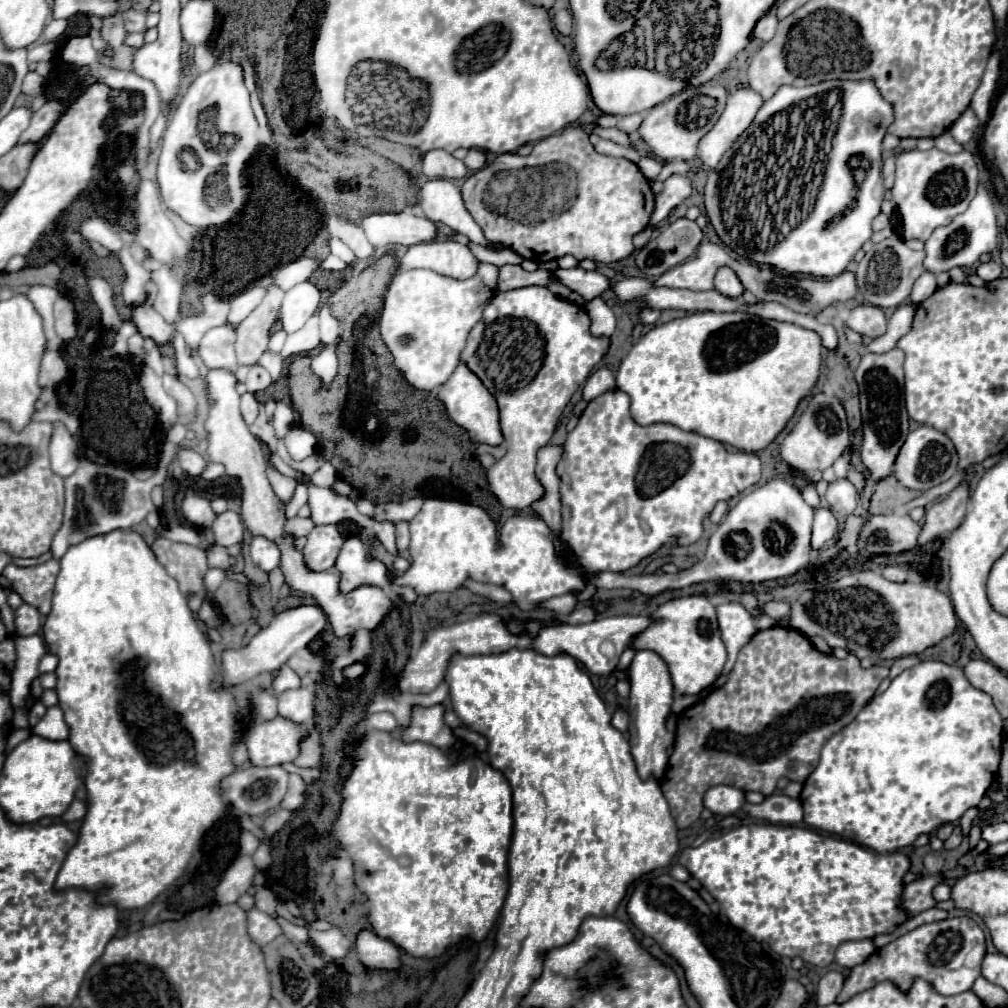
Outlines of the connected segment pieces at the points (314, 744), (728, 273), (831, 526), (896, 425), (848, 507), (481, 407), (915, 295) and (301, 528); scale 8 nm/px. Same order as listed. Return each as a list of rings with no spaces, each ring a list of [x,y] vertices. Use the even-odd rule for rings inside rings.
[[[317,733],[307,735],[299,747],[301,747],[301,751],[299,751],[297,759],[293,761],[297,767],[319,767],[321,765],[321,749],[319,749]]]
[[[721,267],[721,271],[717,271],[715,275],[715,289],[725,295],[725,297],[741,297],[743,295],[743,285],[737,279],[737,275],[733,275],[733,271],[729,267]]]
[[[829,507],[815,509],[815,521],[813,521],[813,547],[823,547],[825,541],[833,539],[837,531],[837,515]]]
[[[891,349],[887,353],[867,353],[855,371],[863,417],[861,461],[873,481],[883,481],[885,477],[893,475],[895,459],[909,433],[909,415],[905,411],[903,399],[903,359],[905,355],[901,349]]]
[[[835,479],[829,483],[827,493],[825,493],[825,501],[829,503],[829,507],[833,507],[833,511],[837,515],[851,515],[857,507],[857,489],[853,487],[853,483],[849,479]]]
[[[459,363],[453,371],[453,375],[439,387],[439,399],[445,403],[449,417],[463,429],[467,429],[477,441],[499,445],[501,439],[501,427],[499,427],[499,411],[493,395],[487,391],[487,387],[481,383],[481,379],[465,365]]]
[[[925,271],[913,285],[913,291],[911,291],[911,303],[919,305],[923,303],[925,299],[929,299],[933,293],[935,293],[937,285],[935,285],[935,275],[929,275],[929,271]]]
[[[295,517],[295,519],[289,519],[285,523],[285,533],[293,535],[293,537],[303,537],[311,529],[313,529],[313,521],[311,519],[299,519],[299,517]]]

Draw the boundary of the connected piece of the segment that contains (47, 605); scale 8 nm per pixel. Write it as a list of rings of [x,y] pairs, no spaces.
[[[49,559],[33,567],[19,567],[15,563],[9,563],[3,575],[13,585],[13,589],[23,597],[25,603],[37,607],[39,613],[47,615],[51,611],[51,597],[57,571],[59,571],[59,561]]]

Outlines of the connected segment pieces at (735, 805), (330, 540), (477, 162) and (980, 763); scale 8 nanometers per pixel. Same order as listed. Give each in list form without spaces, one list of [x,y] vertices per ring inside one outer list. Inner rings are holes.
[[[715,785],[707,789],[703,797],[703,805],[719,815],[733,815],[745,803],[745,793],[731,785]]]
[[[335,525],[315,527],[307,535],[307,543],[303,547],[305,565],[311,571],[325,571],[333,567],[341,545],[343,545],[343,537]]]
[[[471,149],[469,153],[467,153],[467,157],[465,157],[465,165],[471,169],[471,171],[479,171],[479,169],[483,169],[485,167],[485,153],[483,151],[479,151],[479,149]]]
[[[921,661],[897,675],[885,693],[871,699],[847,727],[823,745],[821,761],[801,791],[805,823],[875,851],[907,847],[921,833],[959,821],[967,809],[979,805],[989,785],[997,779],[1001,751],[1003,719],[991,697],[975,689],[959,667]]]

